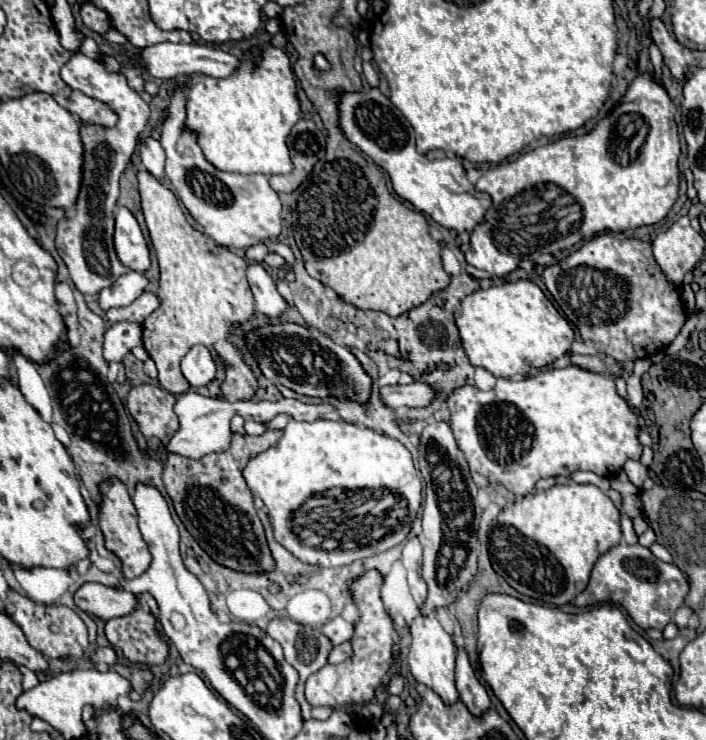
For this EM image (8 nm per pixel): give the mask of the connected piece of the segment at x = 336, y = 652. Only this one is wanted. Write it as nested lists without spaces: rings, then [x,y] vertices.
[[[344,642],[344,644],[338,644],[330,650],[330,656],[328,656],[328,662],[330,664],[340,664],[342,660],[350,658],[352,656],[352,648],[350,648],[350,642]]]

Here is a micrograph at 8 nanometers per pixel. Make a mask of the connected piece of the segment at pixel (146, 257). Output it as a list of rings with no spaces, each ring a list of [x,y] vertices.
[[[120,206],[116,212],[116,230],[114,230],[114,250],[118,260],[136,272],[146,272],[150,268],[150,250],[140,232],[136,218],[128,208]]]

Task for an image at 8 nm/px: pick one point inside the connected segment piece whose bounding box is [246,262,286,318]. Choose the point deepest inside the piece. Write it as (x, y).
(268, 301)

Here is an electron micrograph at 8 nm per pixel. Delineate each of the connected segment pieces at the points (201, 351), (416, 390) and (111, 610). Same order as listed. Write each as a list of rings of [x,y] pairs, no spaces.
[[[194,346],[190,348],[188,356],[182,358],[182,374],[188,378],[188,384],[192,388],[208,386],[216,380],[218,364],[206,346]]]
[[[412,382],[408,386],[382,386],[382,398],[388,406],[400,408],[400,406],[412,406],[412,408],[426,408],[430,406],[438,390],[426,382]]]
[[[86,582],[76,590],[74,604],[88,614],[110,620],[114,616],[130,614],[134,610],[136,596],[132,592],[110,588],[98,582]]]

